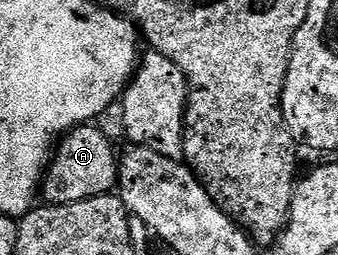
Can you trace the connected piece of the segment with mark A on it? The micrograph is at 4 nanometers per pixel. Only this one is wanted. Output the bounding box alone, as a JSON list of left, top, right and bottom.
[41,124,119,206]

